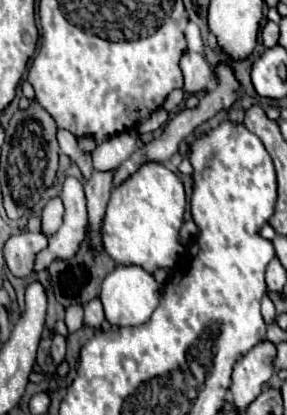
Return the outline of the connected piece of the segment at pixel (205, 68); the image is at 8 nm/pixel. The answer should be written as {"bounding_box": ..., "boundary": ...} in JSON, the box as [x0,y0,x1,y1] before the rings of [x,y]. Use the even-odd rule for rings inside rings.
{"bounding_box":[180,51,212,93],"boundary":[[[186,51],[180,59],[180,69],[184,73],[184,91],[200,93],[208,87],[212,69],[210,69],[204,55],[194,53],[194,51]]]}

